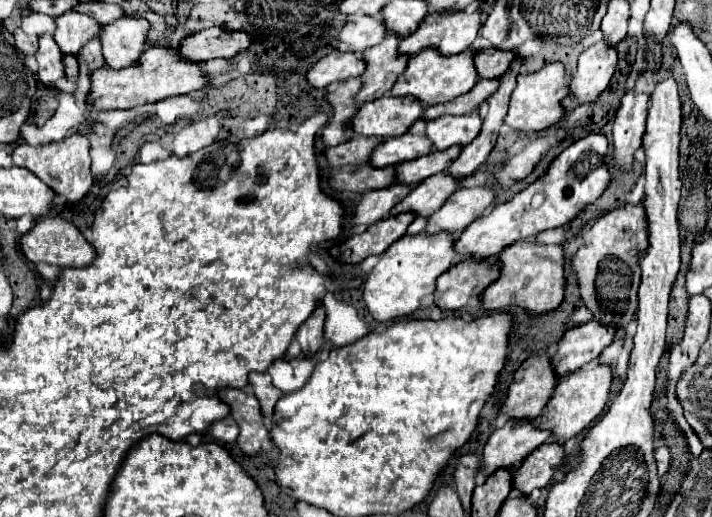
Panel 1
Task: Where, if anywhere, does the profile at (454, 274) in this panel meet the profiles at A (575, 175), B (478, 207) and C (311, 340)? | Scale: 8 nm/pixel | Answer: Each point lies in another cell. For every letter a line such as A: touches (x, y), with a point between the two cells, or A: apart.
A: touches (477, 259)
B: apart
C: apart

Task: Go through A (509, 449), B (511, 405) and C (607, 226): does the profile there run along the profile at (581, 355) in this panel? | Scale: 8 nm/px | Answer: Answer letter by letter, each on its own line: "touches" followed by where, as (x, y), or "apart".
A: apart
B: touches (552, 368)
C: touches (603, 325)

